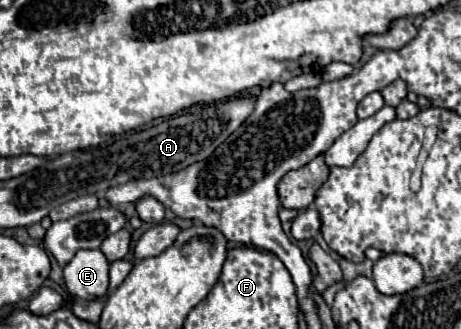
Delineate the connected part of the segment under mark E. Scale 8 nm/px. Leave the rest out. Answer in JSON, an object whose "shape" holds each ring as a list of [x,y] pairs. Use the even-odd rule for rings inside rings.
{"shape":[[[79,250],[63,268],[67,290],[81,300],[101,300],[109,290],[109,262],[101,250]]]}

